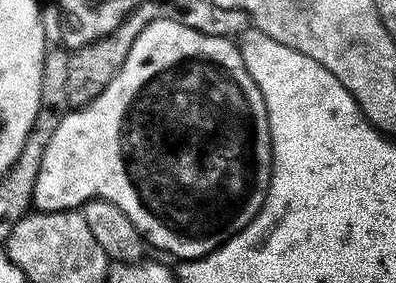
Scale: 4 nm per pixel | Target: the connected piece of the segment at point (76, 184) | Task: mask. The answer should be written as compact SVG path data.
M161 17L146 25L142 33L138 33L138 41L130 49L126 61L118 69L118 73L89 103L69 110L60 118L58 129L50 137L50 145L46 145L46 153L42 157L42 167L34 181L31 206L37 211L71 211L83 208L90 199L105 199L108 203L118 205L126 217L140 230L149 244L152 243L160 251L169 251L177 255L177 260L203 259L210 252L221 247L230 237L234 237L262 209L266 201L268 186L272 180L272 142L266 117L266 105L262 101L262 93L258 85L250 77L240 56L239 46L232 39L210 37L206 33L198 33L198 29L190 29L179 18Z

